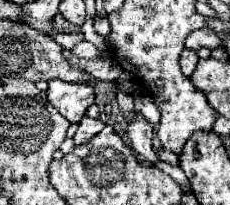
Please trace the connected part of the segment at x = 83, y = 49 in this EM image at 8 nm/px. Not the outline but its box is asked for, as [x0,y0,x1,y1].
[71,41,99,59]

